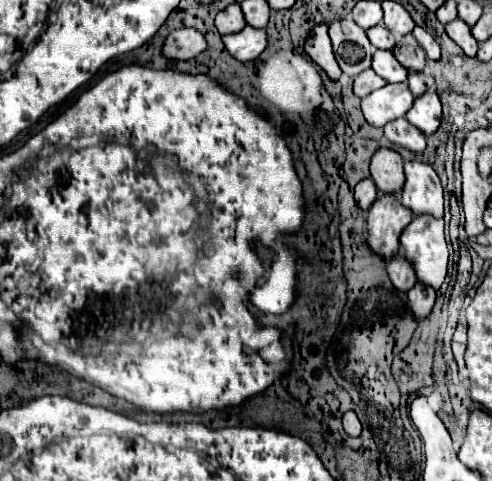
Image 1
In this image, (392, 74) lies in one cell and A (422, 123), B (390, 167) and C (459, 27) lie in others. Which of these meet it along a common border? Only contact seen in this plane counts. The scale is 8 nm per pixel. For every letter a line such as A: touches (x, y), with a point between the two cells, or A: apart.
A: apart
B: apart
C: apart

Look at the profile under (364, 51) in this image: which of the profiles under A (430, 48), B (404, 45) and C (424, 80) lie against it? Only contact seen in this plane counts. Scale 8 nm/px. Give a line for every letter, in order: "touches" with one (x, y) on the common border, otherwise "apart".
A: apart
B: apart
C: apart

